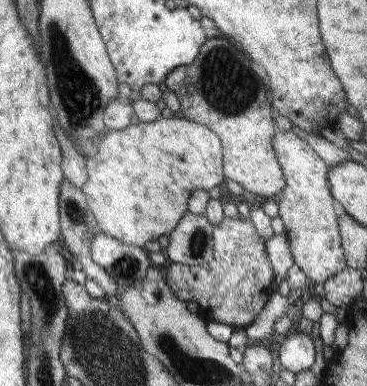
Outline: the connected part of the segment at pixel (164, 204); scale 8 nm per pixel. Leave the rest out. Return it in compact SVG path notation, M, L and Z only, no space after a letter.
M179 115L170 118L163 118L160 116L157 120L146 123L134 121L123 130L107 130L103 135L96 139L95 143L97 143L97 153L92 157L83 157L83 160L86 162L88 177L85 184L80 187L80 190L85 195L87 206L94 214L97 228L99 228L101 232L107 233L109 236L115 238L115 240L121 241L126 245L143 248L145 242L155 240L162 234L168 235L173 228L175 228L178 220L188 212L187 201L190 197L190 192L193 189L203 189L215 194L218 186L226 180L225 176L223 176L222 144L220 138L214 132L211 132L211 130L207 130L206 126L195 124Z

